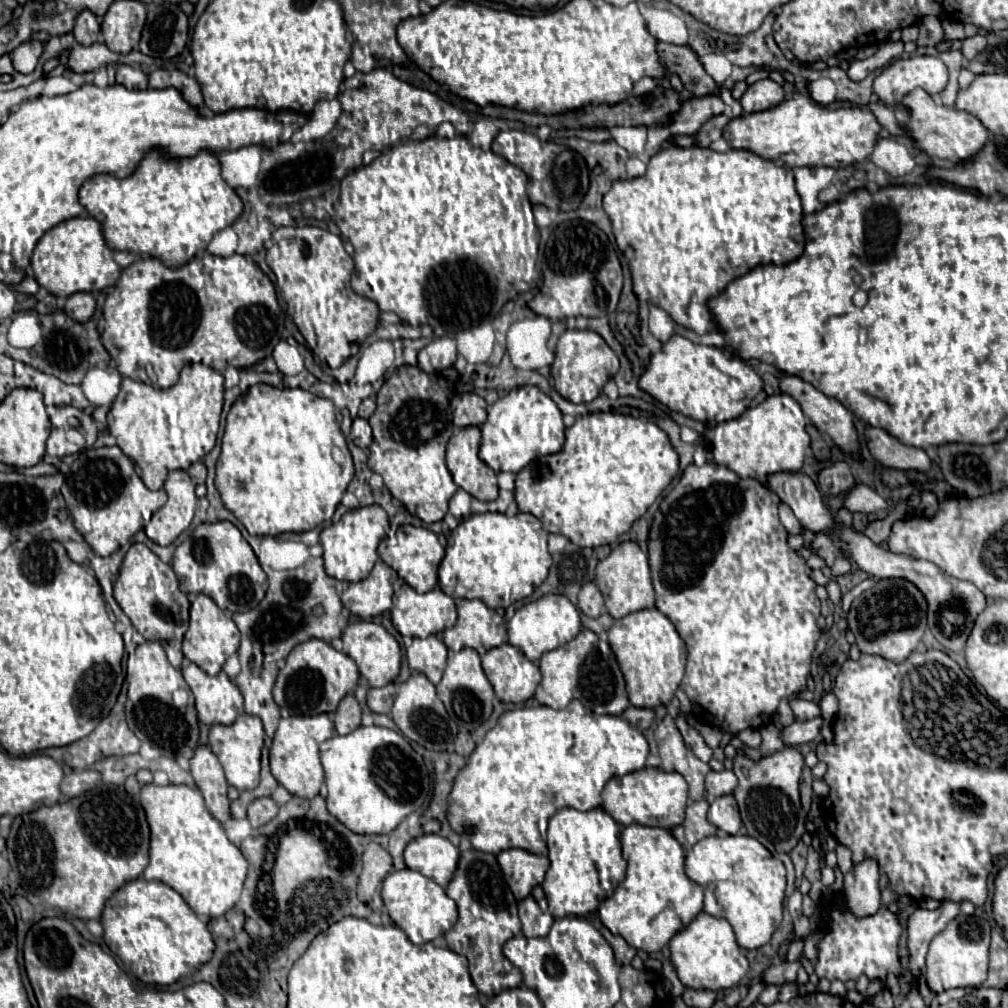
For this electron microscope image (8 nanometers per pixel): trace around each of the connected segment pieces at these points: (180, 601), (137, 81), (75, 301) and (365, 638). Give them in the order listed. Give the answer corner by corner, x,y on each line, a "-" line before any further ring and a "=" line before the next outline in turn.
133,544
121,564
119,574
121,578
117,578
117,584
113,586
117,604
123,608
123,612
129,616
129,620
145,640
157,640
163,644
169,662
177,670
181,670
181,642
189,624
189,600
179,590
179,580
173,568
157,560
157,556
153,556
153,552
145,544
=
119,64
117,68
117,84
129,88
129,90
145,90
147,88
147,76
141,68
=
77,292
67,298
65,302
65,314
77,322
89,322
95,312
95,298
87,292
=
365,620
353,622
345,628
341,640
343,640
343,652
355,660
361,676
369,682
369,686
381,688
385,684
391,684
399,676
401,648
399,648
397,640
381,624
365,622

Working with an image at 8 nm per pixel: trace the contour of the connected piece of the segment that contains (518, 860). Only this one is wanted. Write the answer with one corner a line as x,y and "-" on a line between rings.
517,848
503,850
497,856
497,862
517,900
527,898
531,890
543,882
543,876
549,868
547,856
537,856
527,850
517,850

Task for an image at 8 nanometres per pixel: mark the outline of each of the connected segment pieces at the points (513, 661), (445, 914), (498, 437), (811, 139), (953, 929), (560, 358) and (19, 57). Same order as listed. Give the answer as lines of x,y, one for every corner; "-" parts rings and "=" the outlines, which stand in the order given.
509,642
491,648
483,656
483,670
501,702
527,702
541,682
539,666
=
409,868
391,872
383,880
383,902
391,920
407,934
407,938
413,944
431,942
443,936
447,930
451,930
453,924
457,922
457,906
445,894
445,890
427,876
423,876
421,872
=
519,386
487,408
487,422
481,426
481,434
479,458
495,472
517,474
531,460
561,450
565,442
565,424
561,410
545,392
537,386
=
795,94
789,100
749,116
733,118
723,138
731,148
749,150
761,158
781,162
789,168
795,166
829,166
829,168
845,168
867,160
879,140
881,124
877,118
859,106
853,104
831,104
821,106
813,98
=
959,914
953,918
947,928
939,932
929,944
925,958
925,980
929,990
943,992
949,988
979,988
987,978
989,934
991,926
977,916
=
565,330
561,336
559,336
559,342
557,342
557,348
555,348
555,362
551,366
551,376
553,376
553,386
555,390
579,404
579,402
591,402
595,400
605,382
609,378
613,378
619,370
619,360
617,360
617,354
605,344
605,340
601,340
601,336
597,336
597,332
591,332
591,330
=
29,40
29,42
23,42
21,46
17,46
9,56
11,56
13,68
17,72
29,74
35,70
41,52
43,52
43,44
39,40

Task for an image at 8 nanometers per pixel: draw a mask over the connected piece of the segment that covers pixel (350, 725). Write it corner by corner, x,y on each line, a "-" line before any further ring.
347,694
335,710
335,730
337,734
349,734
361,726
361,706
353,694

